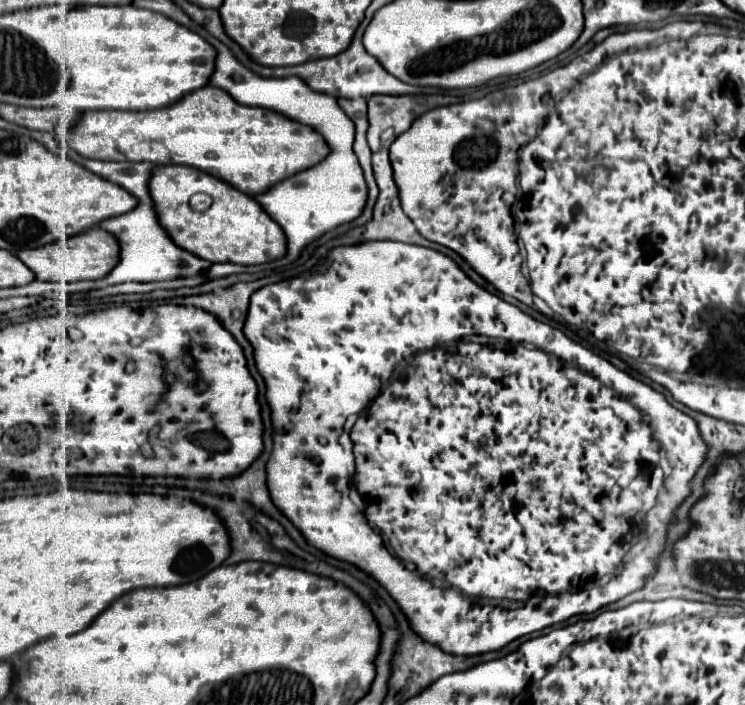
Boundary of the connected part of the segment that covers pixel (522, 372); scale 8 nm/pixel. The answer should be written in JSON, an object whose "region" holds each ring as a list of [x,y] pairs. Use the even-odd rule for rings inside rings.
{"region":[[[363,242],[357,246],[339,246],[329,256],[331,256],[331,266],[325,272],[305,272],[297,278],[283,280],[279,284],[269,284],[269,286],[257,290],[251,296],[251,304],[249,304],[249,312],[247,312],[247,320],[245,320],[245,338],[253,346],[255,366],[267,386],[265,396],[267,396],[267,404],[271,409],[272,423],[277,426],[273,436],[275,440],[273,452],[269,458],[269,466],[266,466],[267,486],[269,486],[273,502],[303,532],[307,542],[313,544],[315,548],[323,550],[325,554],[339,558],[339,560],[347,560],[347,562],[359,566],[361,570],[365,570],[367,574],[371,574],[397,600],[397,604],[401,606],[401,610],[409,618],[413,630],[425,642],[439,644],[449,654],[483,654],[489,650],[499,650],[519,636],[543,630],[543,628],[547,628],[555,622],[563,622],[575,614],[591,614],[591,612],[599,610],[601,606],[611,604],[633,590],[639,590],[645,584],[645,578],[651,574],[655,558],[661,554],[661,538],[659,538],[659,534],[653,534],[653,532],[668,530],[668,526],[674,520],[675,510],[691,494],[690,481],[707,454],[707,444],[703,442],[695,420],[689,418],[687,414],[679,412],[677,408],[673,408],[661,392],[655,392],[651,386],[627,376],[625,372],[615,368],[605,358],[601,358],[601,356],[593,354],[591,350],[569,340],[557,328],[553,328],[545,322],[539,322],[539,320],[527,316],[525,312],[521,312],[517,306],[489,294],[487,290],[477,286],[449,256],[445,256],[437,250],[423,248],[423,246],[411,246],[411,244],[403,244],[403,242]],[[471,334],[493,338],[493,344],[465,342],[465,338]],[[381,382],[389,382],[389,384],[373,400],[373,394],[377,394],[377,390],[381,390]],[[361,406],[369,406],[369,414],[365,414],[363,418],[357,420],[360,416],[360,414],[357,415],[357,410],[361,410]],[[319,436],[339,436],[340,441],[338,440],[338,442],[344,446],[345,455],[335,456],[333,445],[332,449],[330,445],[329,452],[327,446],[319,442]],[[353,444],[355,444],[355,456],[357,456],[355,486],[365,500],[365,514],[349,498],[349,490],[351,490],[349,482],[355,473]],[[651,512],[653,515],[656,512],[656,519],[655,516],[649,518]],[[365,516],[369,522],[373,522],[381,530],[385,544],[389,540],[389,544],[393,546],[393,552],[399,558],[393,558],[393,554],[389,554],[389,550],[385,550],[385,546],[381,546],[381,534],[377,534],[377,530],[373,530],[369,526],[369,522],[365,522]],[[625,534],[629,534],[631,552],[622,565],[621,574],[618,577],[613,576],[601,588],[597,584],[597,578],[601,578],[603,574],[615,572],[615,568],[623,562],[625,546],[621,546],[621,538],[625,538]],[[401,558],[413,562],[421,574],[449,580],[447,584],[457,590],[433,586],[433,582],[429,582],[427,578],[421,578],[421,574],[417,574],[417,570],[405,570],[405,562],[401,562]],[[481,598],[515,598],[515,600],[523,600],[527,604],[513,610],[513,608],[499,608],[489,602],[481,602]]]}

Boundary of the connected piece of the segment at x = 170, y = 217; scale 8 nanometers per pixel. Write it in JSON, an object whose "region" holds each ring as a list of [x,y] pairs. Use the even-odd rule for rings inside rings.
{"region":[[[155,166],[153,176],[149,180],[149,190],[161,226],[169,232],[173,242],[177,242],[177,246],[193,252],[203,260],[255,266],[279,260],[287,252],[285,232],[277,222],[273,222],[273,218],[269,218],[261,204],[255,198],[241,194],[227,182],[213,178],[211,174],[205,174],[191,166]],[[197,192],[205,192],[213,198],[209,210],[191,210],[189,198]]]}

